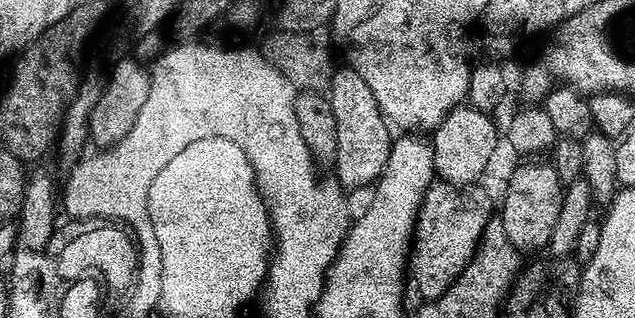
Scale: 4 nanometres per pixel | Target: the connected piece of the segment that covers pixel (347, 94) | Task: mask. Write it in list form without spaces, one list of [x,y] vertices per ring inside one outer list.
[[[348,64],[342,65],[333,73],[331,87],[327,97],[331,112],[335,112],[335,132],[337,133],[337,157],[335,159],[335,177],[342,187],[372,187],[385,171],[387,156],[393,147],[394,135],[371,87],[360,78]]]

